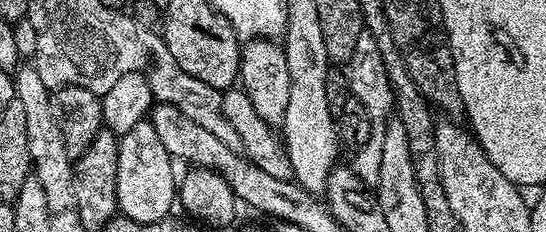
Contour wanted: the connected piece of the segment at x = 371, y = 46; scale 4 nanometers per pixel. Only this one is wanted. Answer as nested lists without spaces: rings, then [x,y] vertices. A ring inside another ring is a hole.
[[[366,28],[361,32],[361,36],[357,36],[357,48],[353,48],[353,56],[349,63],[349,94],[350,97],[361,100],[361,104],[365,104],[365,112],[369,112],[371,135],[367,143],[356,153],[359,155],[356,156],[355,162],[353,161],[353,169],[364,186],[371,188],[379,181],[381,148],[385,144],[387,120],[393,114],[393,95],[391,81],[387,79],[385,64],[381,60],[381,52],[377,48],[377,40],[373,40],[373,36]]]

